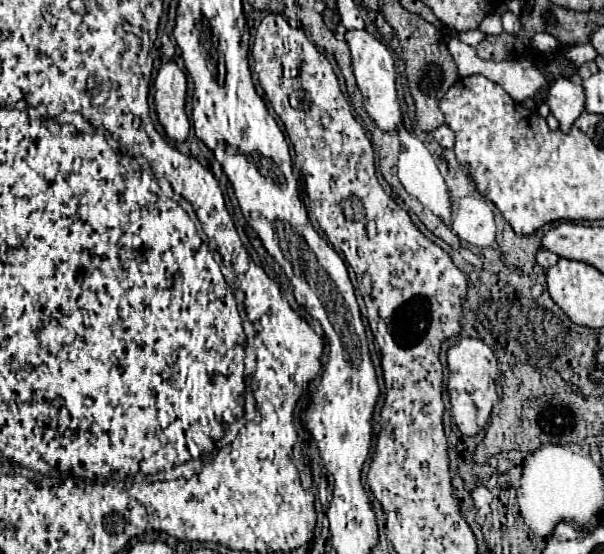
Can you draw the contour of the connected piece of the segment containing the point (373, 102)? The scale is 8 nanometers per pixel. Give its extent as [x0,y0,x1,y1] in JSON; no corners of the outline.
[345,30,403,132]

